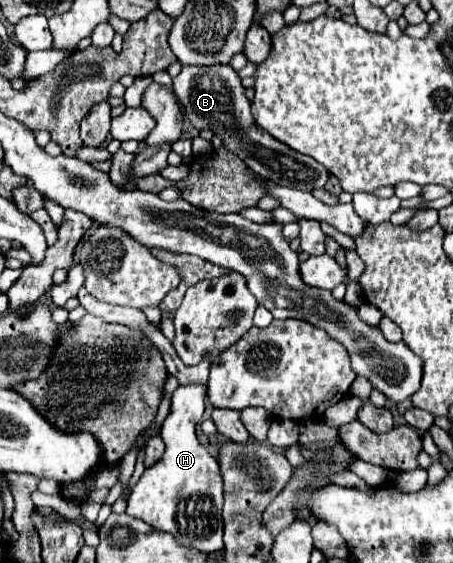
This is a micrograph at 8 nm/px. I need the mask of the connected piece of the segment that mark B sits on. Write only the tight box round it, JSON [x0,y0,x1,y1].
[173,66,329,192]

